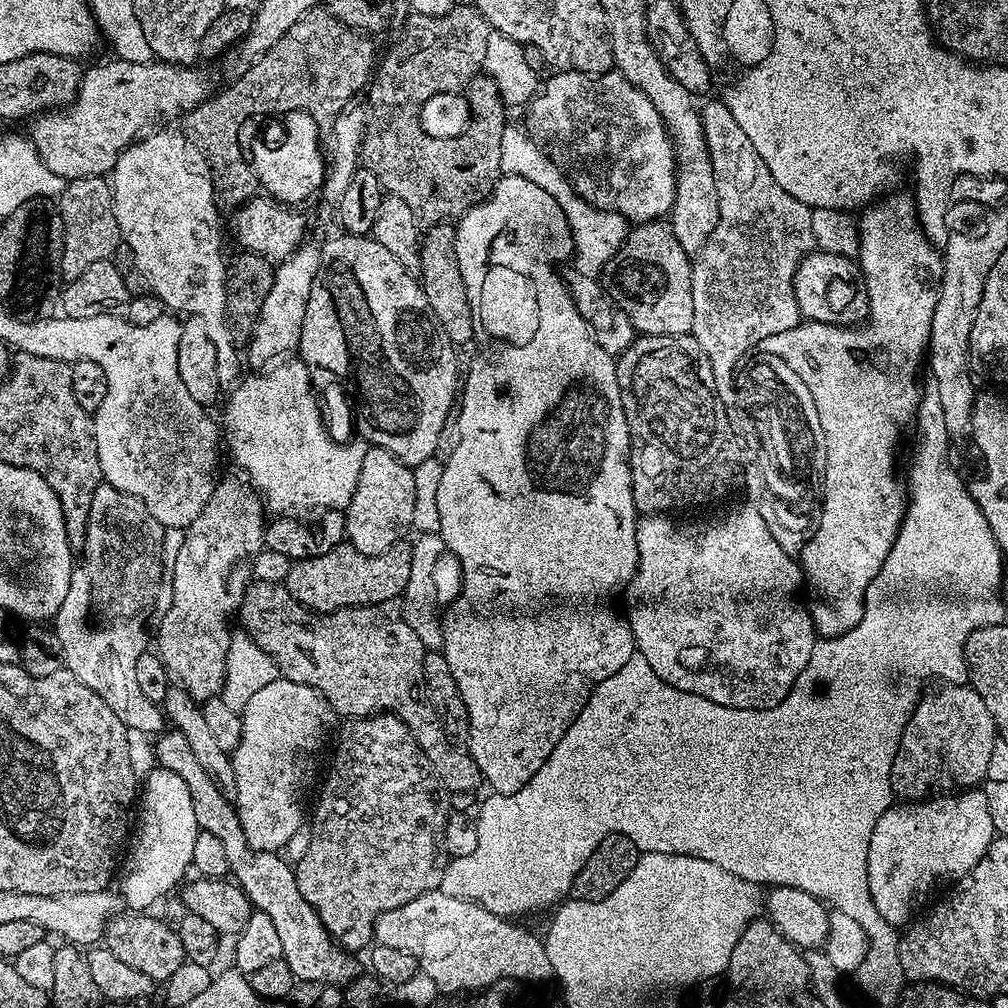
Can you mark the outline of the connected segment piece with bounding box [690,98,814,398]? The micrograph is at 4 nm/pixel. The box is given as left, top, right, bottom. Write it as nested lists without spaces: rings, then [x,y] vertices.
[[[713,98],[708,105],[700,108],[700,121],[702,122],[702,130],[706,138],[706,146],[710,154],[710,162],[714,170],[714,182],[718,190],[718,226],[714,226],[714,234],[710,234],[710,238],[706,242],[706,246],[702,246],[702,250],[695,253],[692,260],[692,293],[694,294],[694,326],[690,335],[698,342],[698,346],[702,346],[702,350],[706,354],[706,358],[710,362],[710,370],[714,374],[714,386],[716,387],[716,395],[724,398],[728,396],[726,381],[735,377],[736,364],[744,359],[746,350],[750,350],[750,346],[754,342],[759,342],[770,338],[770,334],[778,334],[782,330],[790,330],[795,324],[801,323],[802,317],[798,310],[798,302],[794,298],[794,274],[798,270],[798,266],[804,260],[809,252],[813,251],[814,241],[812,239],[812,227],[810,226],[810,218],[812,217],[812,209],[808,208],[802,202],[798,202],[798,198],[794,198],[790,194],[786,194],[786,190],[782,190],[782,186],[778,186],[778,182],[774,182],[774,174],[770,174],[770,170],[766,166],[766,162],[762,162],[762,154],[758,154],[758,150],[754,150],[754,146],[750,142],[750,138],[746,138],[746,134],[742,131],[742,126],[738,126],[738,122],[734,122],[734,114],[730,114],[730,110],[724,105],[724,101],[719,98]]]

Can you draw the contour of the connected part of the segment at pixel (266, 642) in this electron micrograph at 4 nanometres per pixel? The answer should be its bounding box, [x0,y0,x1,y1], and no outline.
[239,580,482,792]

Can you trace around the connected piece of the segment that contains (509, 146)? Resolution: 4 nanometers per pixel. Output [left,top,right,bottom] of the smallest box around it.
[501,126,630,269]

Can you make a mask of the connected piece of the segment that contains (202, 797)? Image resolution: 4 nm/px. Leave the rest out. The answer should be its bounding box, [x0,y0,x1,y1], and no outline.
[155,730,362,986]

